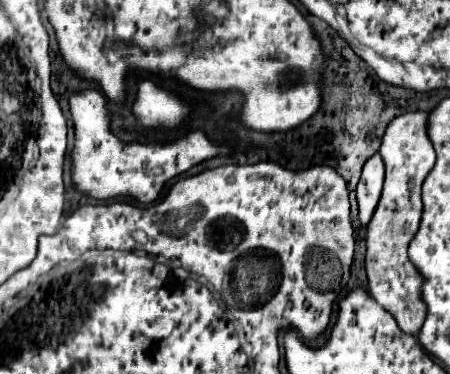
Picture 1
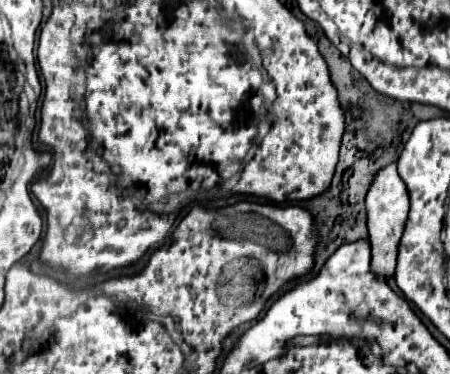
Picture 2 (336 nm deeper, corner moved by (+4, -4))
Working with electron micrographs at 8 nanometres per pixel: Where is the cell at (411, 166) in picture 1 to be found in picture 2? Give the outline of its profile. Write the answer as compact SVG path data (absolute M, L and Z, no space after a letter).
M396 162L384 166L376 172L372 186L366 194L366 212L368 212L368 234L372 244L372 274L376 278L392 278L396 272L396 260L398 260L398 246L400 238L404 234L406 218L410 210L410 196L406 190L406 184L402 182Z

